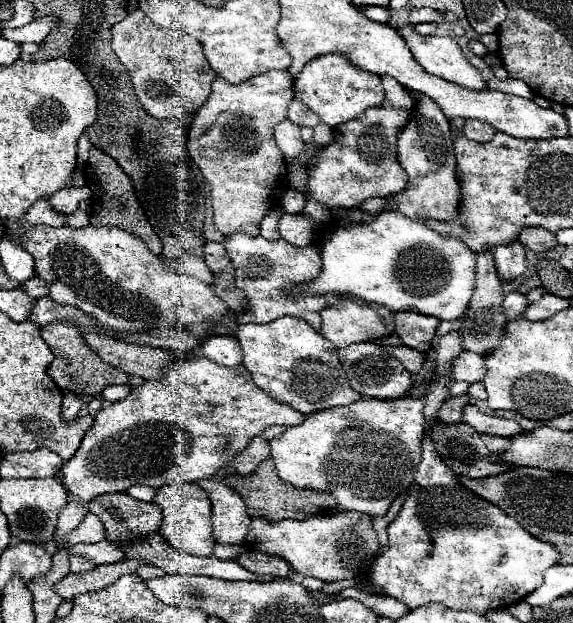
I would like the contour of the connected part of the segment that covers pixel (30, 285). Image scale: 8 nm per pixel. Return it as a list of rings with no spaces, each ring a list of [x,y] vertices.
[[[30,278],[30,280],[26,280],[24,284],[22,284],[22,290],[28,294],[28,296],[32,296],[32,298],[42,298],[42,296],[48,296],[48,284],[44,282],[44,280],[40,280],[40,278]]]

